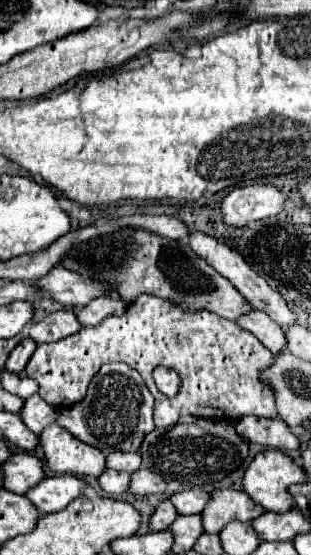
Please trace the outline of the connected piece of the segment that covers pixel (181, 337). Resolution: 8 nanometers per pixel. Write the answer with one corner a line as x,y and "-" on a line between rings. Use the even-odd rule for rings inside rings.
141,294
141,298
137,298
121,318
105,318
105,322
101,322
101,326
95,326
93,330
81,328
77,334
63,338
61,342
37,346
37,350
33,352
33,356
25,368
25,376
39,382
39,396
47,404
51,404
55,408
61,408
61,406
65,408
65,406
71,406
75,402
81,402
81,398
85,398
85,390
87,390
93,374
105,362
125,362
127,366
135,368
143,376
147,388
151,390
151,394
155,398
153,412
155,412
157,428
173,426
181,416
231,418
231,420
237,420
245,414
265,416
265,418
277,416
273,392
265,384
259,382
259,372
263,370
263,366
273,362
273,356
253,334
241,330
235,322
221,318
217,314
211,314
207,310
183,312
173,302
161,300
161,298
149,296
149,294
-
157,366
173,368
179,374
181,388
179,388
177,396
165,396
157,390
155,380
153,380
153,370

